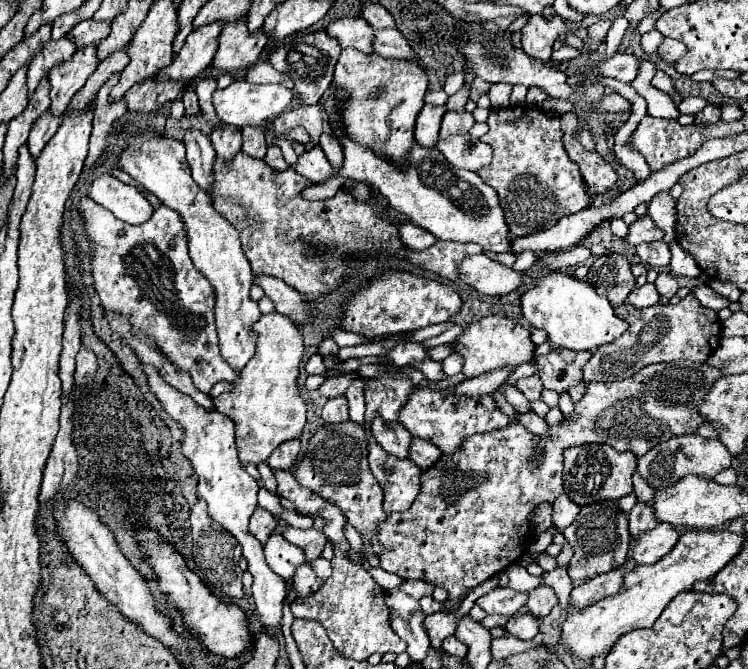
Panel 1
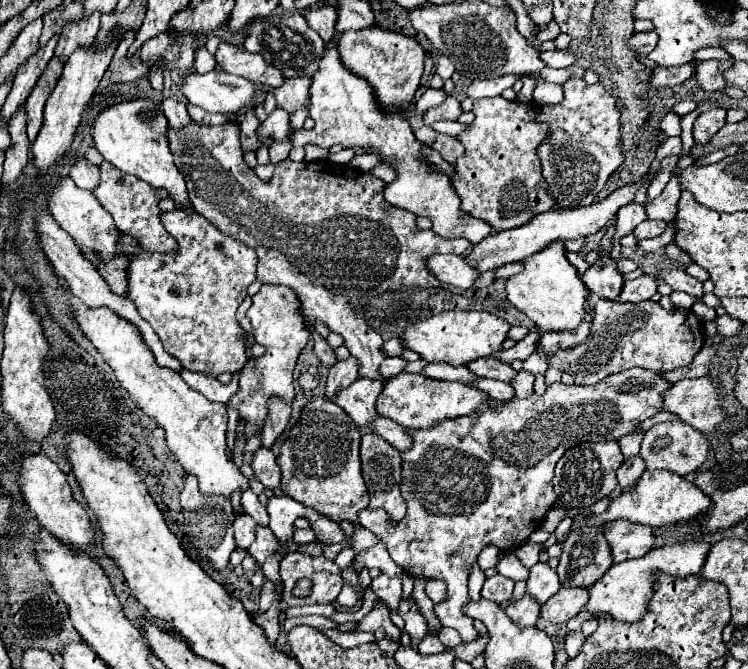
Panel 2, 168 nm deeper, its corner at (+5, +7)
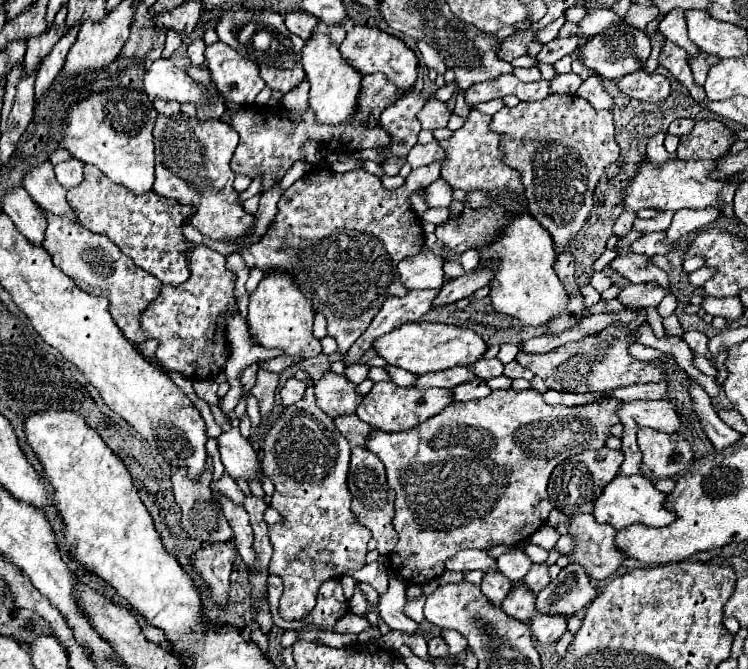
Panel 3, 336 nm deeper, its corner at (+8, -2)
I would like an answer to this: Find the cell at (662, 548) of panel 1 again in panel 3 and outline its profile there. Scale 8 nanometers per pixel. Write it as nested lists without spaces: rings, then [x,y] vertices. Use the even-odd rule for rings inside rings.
[[[575,514],[569,522],[569,534],[577,540],[569,560],[583,564],[591,580],[609,578],[627,562],[627,554],[615,544],[617,530],[611,524],[599,524],[591,514]]]

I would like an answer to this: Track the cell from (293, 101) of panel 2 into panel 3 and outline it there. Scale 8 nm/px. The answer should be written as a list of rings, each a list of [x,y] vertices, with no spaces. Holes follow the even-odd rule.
[[[259,66],[259,68],[261,68],[261,78],[265,80],[265,84],[271,90],[281,92],[283,96],[305,80],[305,72],[301,66],[295,66],[291,70],[279,70],[279,68],[267,68],[267,66]]]

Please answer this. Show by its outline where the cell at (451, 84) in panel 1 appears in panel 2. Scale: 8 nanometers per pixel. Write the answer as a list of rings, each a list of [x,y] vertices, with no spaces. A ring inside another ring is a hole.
[[[440,55],[440,57],[438,57],[436,73],[438,73],[442,79],[450,79],[450,77],[452,77],[452,73],[454,73],[454,65],[452,65],[452,61],[450,61],[446,55]]]

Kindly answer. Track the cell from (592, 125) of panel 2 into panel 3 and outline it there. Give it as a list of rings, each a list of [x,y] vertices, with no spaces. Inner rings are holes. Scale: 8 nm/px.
[[[549,94],[541,102],[519,102],[515,108],[503,108],[493,116],[491,130],[503,136],[505,164],[519,170],[525,184],[525,196],[531,216],[553,236],[555,252],[565,252],[569,242],[589,218],[593,208],[593,192],[607,166],[611,166],[621,148],[615,142],[615,124],[609,110],[595,110],[585,98]]]

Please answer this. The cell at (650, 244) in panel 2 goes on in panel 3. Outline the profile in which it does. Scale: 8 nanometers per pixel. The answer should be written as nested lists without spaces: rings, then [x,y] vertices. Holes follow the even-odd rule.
[[[707,208],[707,210],[679,210],[679,212],[675,212],[673,222],[665,230],[665,234],[671,242],[679,240],[681,236],[685,236],[693,230],[699,230],[699,228],[707,226],[709,222],[715,222],[717,216],[719,214],[713,208]]]

